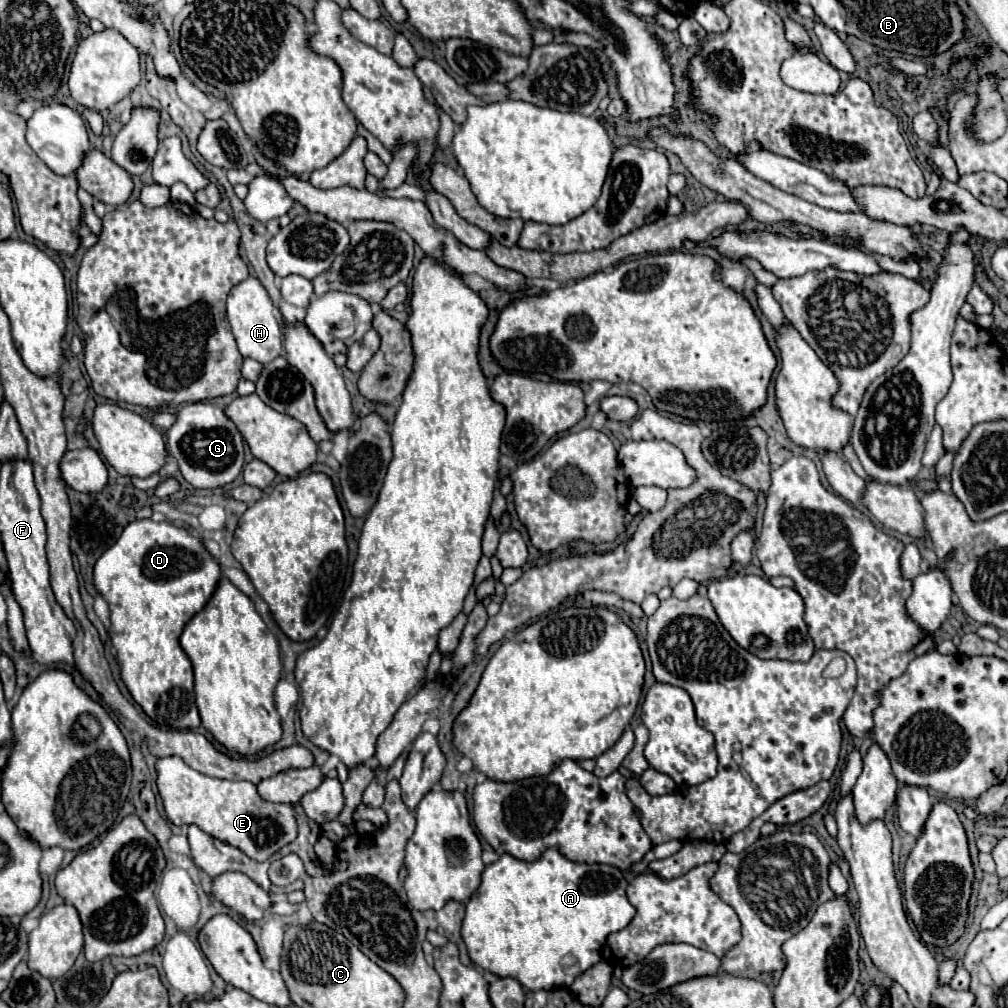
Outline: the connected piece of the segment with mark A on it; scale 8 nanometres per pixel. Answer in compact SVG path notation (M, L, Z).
M548 848L534 862L502 854L500 860L486 866L482 884L466 904L462 938L476 966L496 976L516 978L526 990L572 986L582 972L600 962L600 950L608 934L622 930L634 918L636 908L628 902L626 888L628 882L616 866L572 862L558 848Z

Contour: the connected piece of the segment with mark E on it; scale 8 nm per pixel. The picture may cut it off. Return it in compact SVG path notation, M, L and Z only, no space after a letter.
M170 756L160 758L158 770L158 792L164 802L166 816L176 826L196 824L200 830L212 838L226 842L256 862L268 860L272 854L280 852L286 844L294 842L298 836L298 824L294 818L294 808L290 804L268 804L258 794L252 782L236 782L210 778L192 770L182 758Z

